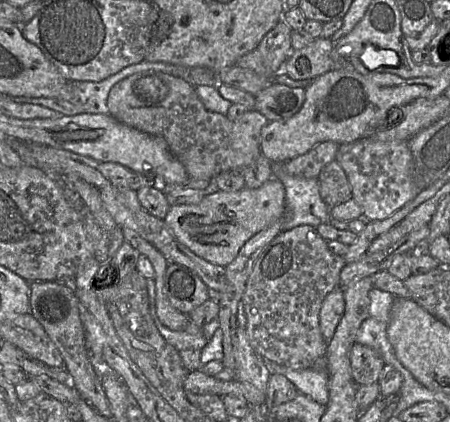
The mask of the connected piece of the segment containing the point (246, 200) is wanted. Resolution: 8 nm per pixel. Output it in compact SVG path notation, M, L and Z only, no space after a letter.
M272 177L259 188L244 187L234 192L218 191L206 195L197 204L171 206L164 222L177 240L197 256L226 267L253 235L284 215L285 207L285 186Z

